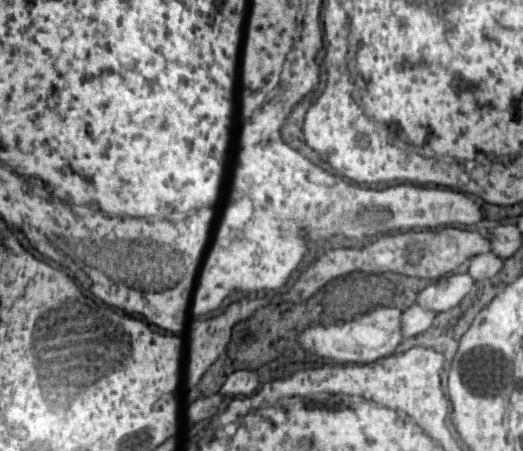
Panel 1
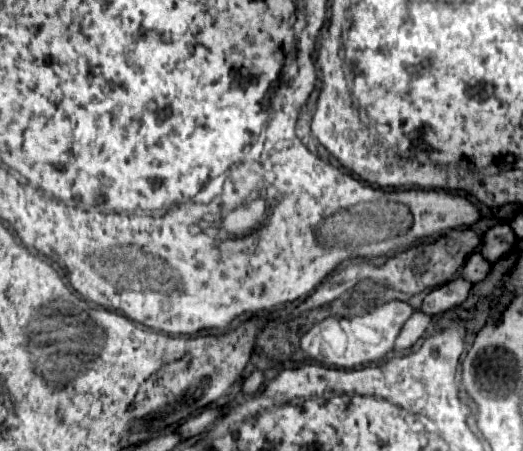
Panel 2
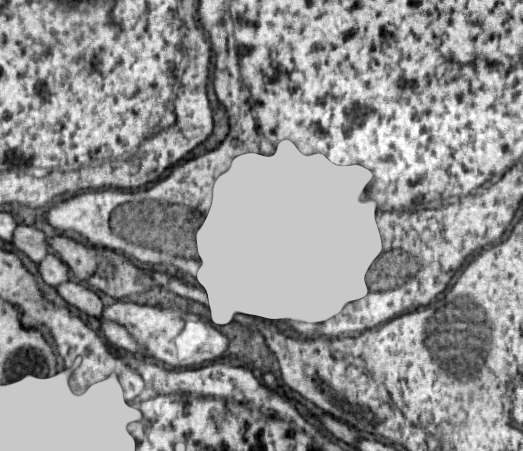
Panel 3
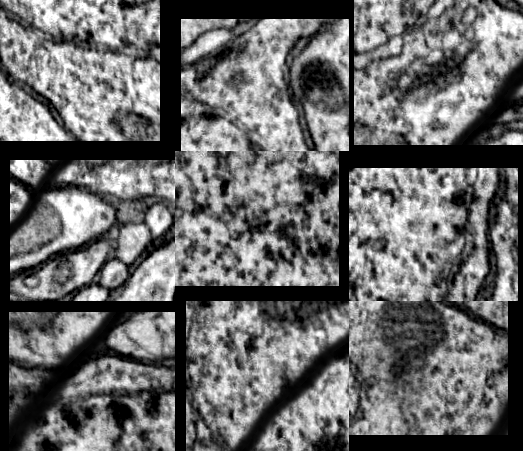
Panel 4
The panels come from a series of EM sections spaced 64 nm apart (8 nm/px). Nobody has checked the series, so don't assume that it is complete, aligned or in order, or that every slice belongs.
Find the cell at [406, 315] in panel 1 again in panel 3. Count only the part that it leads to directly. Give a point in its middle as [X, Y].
[115, 334]

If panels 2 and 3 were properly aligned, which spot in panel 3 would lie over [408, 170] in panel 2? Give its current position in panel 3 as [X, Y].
[114, 170]

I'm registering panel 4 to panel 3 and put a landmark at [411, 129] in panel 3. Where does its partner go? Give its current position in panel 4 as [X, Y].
[285, 272]

